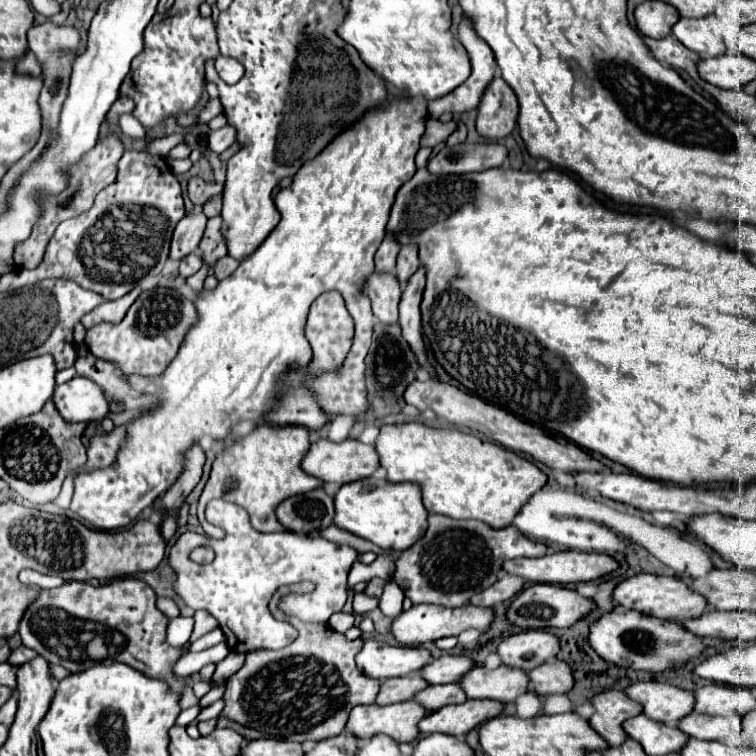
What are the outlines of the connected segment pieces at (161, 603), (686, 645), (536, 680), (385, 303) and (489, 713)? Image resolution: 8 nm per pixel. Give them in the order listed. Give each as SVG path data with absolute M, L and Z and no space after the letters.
M157 598L157 608L169 618L177 618L179 616L179 608L171 598Z
M613 610L611 614L599 618L595 624L591 624L589 642L605 662L655 674L665 670L677 670L685 666L691 658L699 658L707 648L701 636L689 632L681 624L645 616L635 610Z
M551 660L537 666L535 670L529 672L529 678L531 678L531 690L541 696L567 694L575 684L569 664L559 660Z
M373 272L367 280L365 294L371 298L371 308L379 322L395 324L399 320L397 304L401 300L401 288L393 274L377 276L377 272Z
M465 700L463 704L449 704L437 712L431 712L419 722L421 734L453 734L465 736L475 726L499 716L503 704L497 700Z

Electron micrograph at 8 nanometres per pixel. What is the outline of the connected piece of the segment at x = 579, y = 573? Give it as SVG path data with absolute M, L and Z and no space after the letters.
M577 550L555 552L555 554L547 554L543 558L513 558L513 560L507 560L503 564L503 570L509 574L519 574L529 582L549 582L549 584L589 582L589 580L597 580L597 578L601 578L601 576L605 576L617 568L619 568L619 562L607 554L577 552Z

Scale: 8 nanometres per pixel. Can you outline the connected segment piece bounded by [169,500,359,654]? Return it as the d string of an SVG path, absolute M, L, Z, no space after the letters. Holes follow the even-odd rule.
M225 500L209 502L209 520L225 530L225 538L213 540L197 532L183 532L171 548L169 564L177 572L175 592L189 608L203 608L217 618L231 652L247 654L259 648L281 650L297 638L297 630L289 622L279 622L271 618L269 612L269 600L281 586L303 580L319 584L323 622L343 608L347 600L347 574L359 556L355 548L339 546L321 536L309 538L293 532L257 532L251 526L245 508ZM197 546L213 548L215 560L211 564L191 562L189 552Z

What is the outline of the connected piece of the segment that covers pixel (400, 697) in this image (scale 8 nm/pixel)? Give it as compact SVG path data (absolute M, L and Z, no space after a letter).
M419 674L383 680L381 692L377 696L377 704L393 704L393 702L411 700L415 696L415 692L421 692L427 686L429 686L429 682L423 680L423 676L419 676Z

